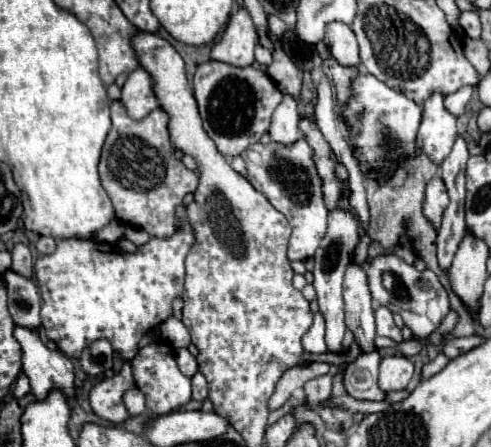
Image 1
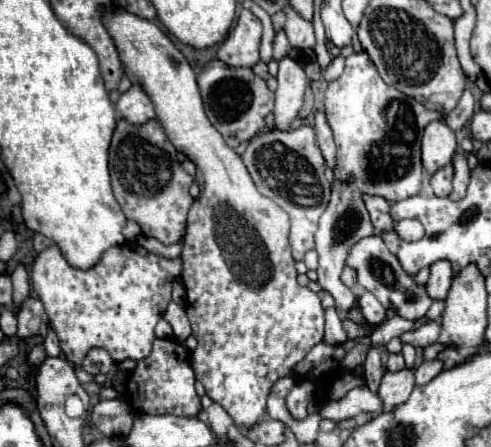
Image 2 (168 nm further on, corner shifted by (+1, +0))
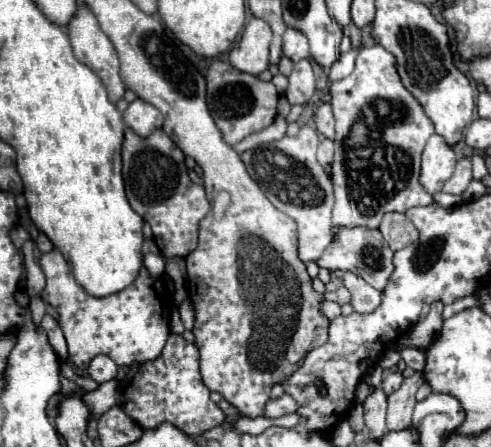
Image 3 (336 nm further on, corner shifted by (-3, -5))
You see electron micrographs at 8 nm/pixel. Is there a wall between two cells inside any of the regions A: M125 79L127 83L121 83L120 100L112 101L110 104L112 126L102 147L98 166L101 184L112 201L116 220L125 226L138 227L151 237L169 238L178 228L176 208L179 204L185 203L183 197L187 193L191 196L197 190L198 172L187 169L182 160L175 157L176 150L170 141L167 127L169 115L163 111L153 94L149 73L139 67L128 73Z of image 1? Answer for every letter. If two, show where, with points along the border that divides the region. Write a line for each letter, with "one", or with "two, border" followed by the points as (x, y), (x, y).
A: two, border (120, 99), (126, 112), (135, 119), (144, 117), (151, 110), (159, 106)

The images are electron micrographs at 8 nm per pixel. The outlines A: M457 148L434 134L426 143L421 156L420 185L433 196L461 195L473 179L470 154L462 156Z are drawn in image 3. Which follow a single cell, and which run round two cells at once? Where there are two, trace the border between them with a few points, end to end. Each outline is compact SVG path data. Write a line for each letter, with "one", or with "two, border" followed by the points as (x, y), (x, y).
A: two, border (458, 155), (451, 176), (442, 186), (442, 193)

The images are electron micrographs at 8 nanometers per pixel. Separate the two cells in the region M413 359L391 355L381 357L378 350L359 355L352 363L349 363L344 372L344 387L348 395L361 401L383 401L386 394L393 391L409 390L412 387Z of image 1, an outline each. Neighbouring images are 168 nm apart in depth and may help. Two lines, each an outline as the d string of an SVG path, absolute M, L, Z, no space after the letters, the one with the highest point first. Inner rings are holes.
M378 350L359 355L344 372L344 387L348 395L361 401L383 401L386 393L378 385Z
M391 355L382 357L378 364L378 385L381 391L389 394L393 391L409 390L412 387L413 359Z

